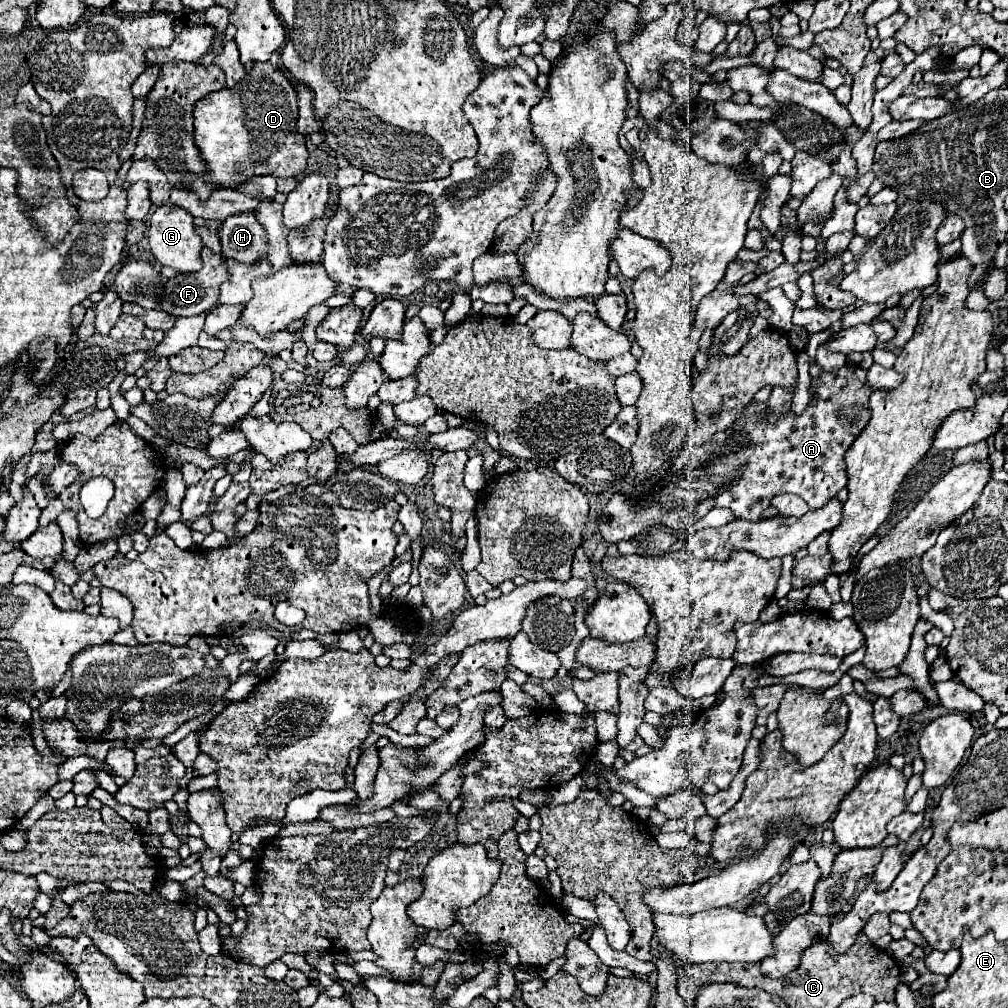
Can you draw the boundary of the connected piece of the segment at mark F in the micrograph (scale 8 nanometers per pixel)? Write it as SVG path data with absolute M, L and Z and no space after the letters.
M208 247L202 249L202 269L194 271L194 273L178 273L176 277L166 281L166 291L160 303L160 309L178 317L192 317L192 315L200 315L204 311L210 311L216 307L218 303L218 287L222 281L226 281L228 271L224 265L224 257L222 255L214 255Z

